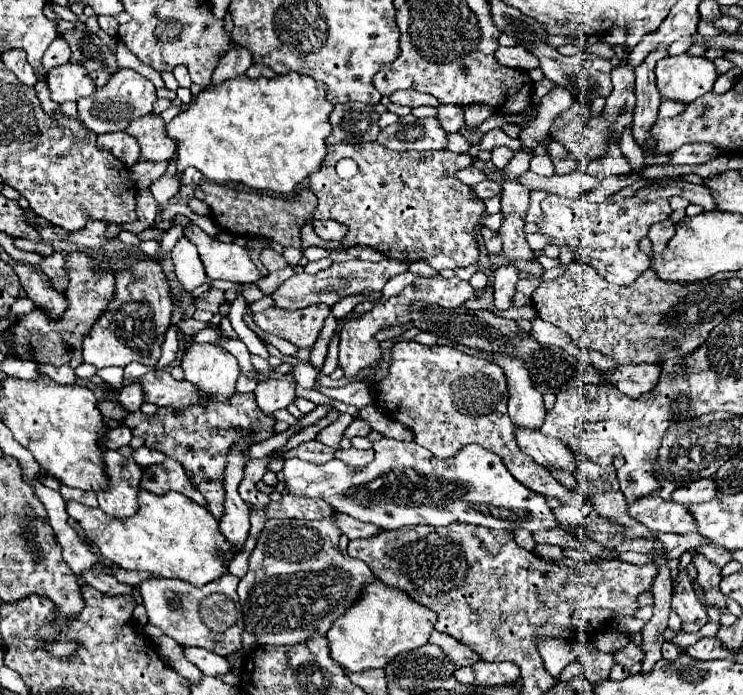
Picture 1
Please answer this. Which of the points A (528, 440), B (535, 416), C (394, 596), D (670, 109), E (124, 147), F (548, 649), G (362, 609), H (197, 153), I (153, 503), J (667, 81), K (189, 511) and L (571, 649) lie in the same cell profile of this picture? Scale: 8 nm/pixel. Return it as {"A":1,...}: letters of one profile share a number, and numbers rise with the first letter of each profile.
{"A":1,"B":2,"C":3,"D":4,"E":5,"F":6,"G":3,"H":7,"I":8,"J":9,"K":8,"L":6}

